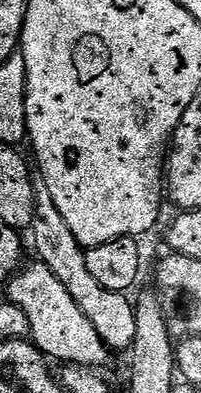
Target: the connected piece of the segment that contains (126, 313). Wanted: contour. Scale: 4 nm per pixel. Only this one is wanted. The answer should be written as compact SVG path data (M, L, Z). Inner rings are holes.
M37 174L33 177L33 185L35 186L35 214L31 233L33 232L33 248L37 251L36 259L45 264L47 270L51 270L51 274L55 274L59 282L63 282L63 286L67 286L67 294L71 294L79 310L83 310L83 314L91 318L91 326L99 330L99 338L103 338L103 342L109 349L132 348L135 342L135 318L137 317L134 301L128 300L130 297L124 292L107 290L107 286L99 286L99 281L92 276L91 270L87 270L85 249L77 241L75 234L71 234L63 214L59 214L59 206L55 206L55 198L51 198L51 190L47 190L47 182L43 182L41 175Z

